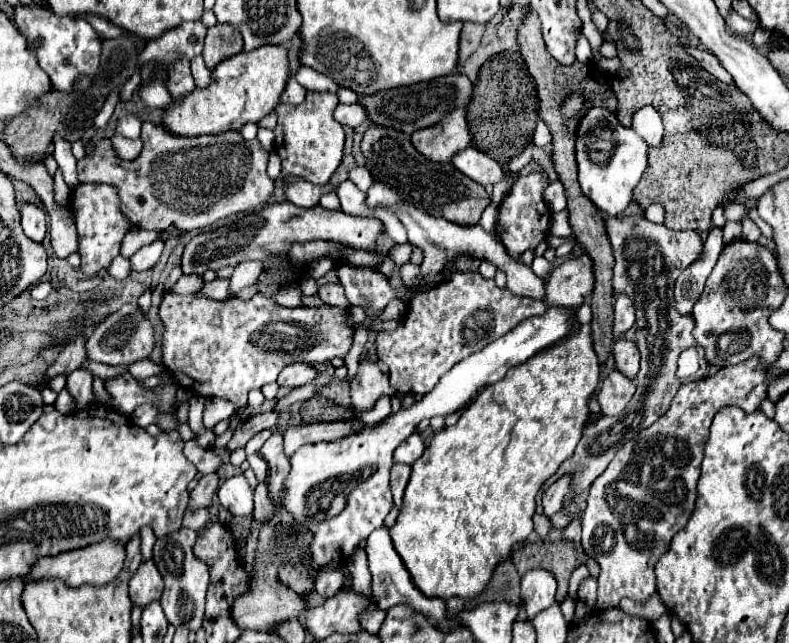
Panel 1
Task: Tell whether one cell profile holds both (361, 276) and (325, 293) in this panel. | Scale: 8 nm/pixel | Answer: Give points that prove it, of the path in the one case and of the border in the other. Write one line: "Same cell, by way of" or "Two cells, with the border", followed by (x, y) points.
Two cells, with the border (340, 282), (341, 285), (343, 285), (344, 287), (344, 292), (346, 298), (348, 299), (348, 302), (350, 303), (350, 306)

